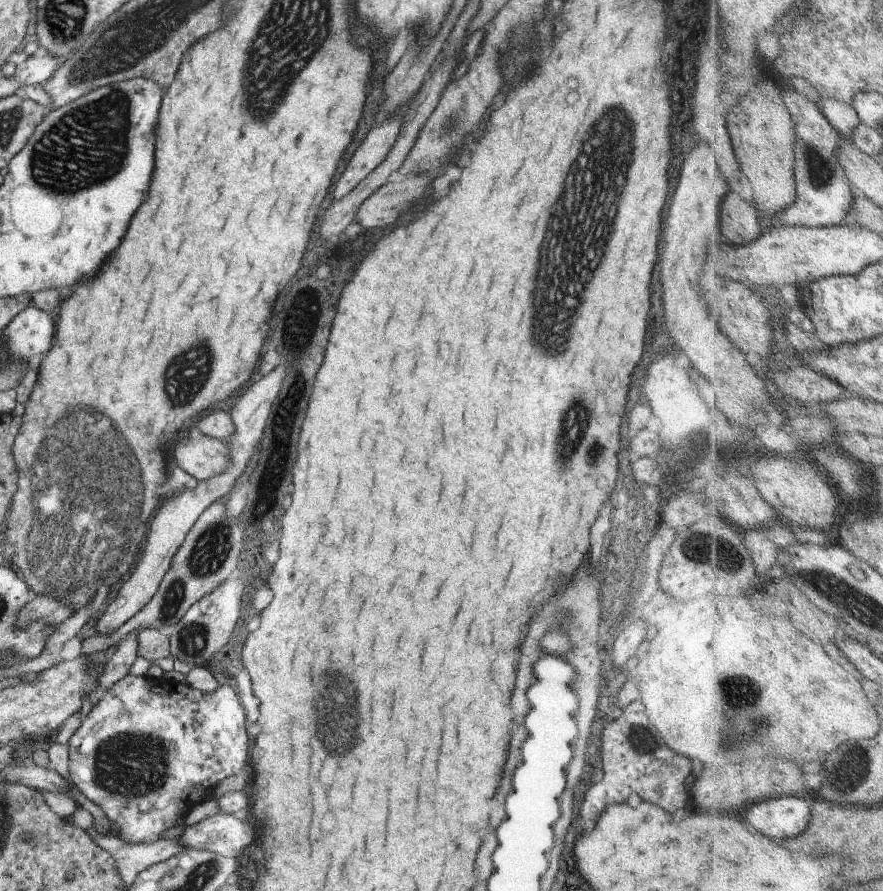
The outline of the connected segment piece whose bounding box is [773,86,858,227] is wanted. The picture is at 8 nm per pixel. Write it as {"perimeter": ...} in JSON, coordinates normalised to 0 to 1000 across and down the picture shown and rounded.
{"perimeter":[[[896,97],[888,101],[888,111],[900,136],[900,175],[903,200],[903,227],[891,233],[890,240],[882,238],[882,247],[877,253],[890,254],[942,254],[961,247],[966,238],[966,227],[972,214],[967,214],[959,200],[955,184],[950,184],[948,173],[952,168],[950,152],[937,131],[912,105]]]}

